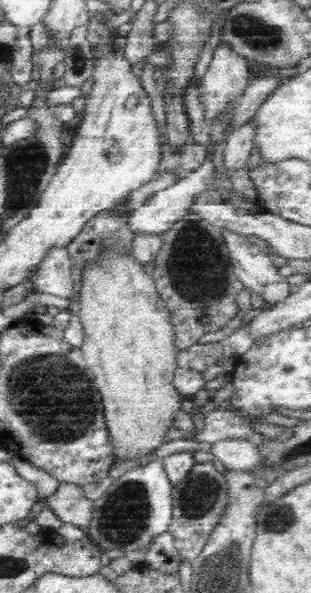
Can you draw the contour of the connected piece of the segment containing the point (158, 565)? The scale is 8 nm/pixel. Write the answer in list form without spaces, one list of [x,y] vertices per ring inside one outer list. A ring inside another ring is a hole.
[[[167,531],[152,536],[146,548],[145,562],[149,567],[178,573],[182,555],[173,548],[172,536]]]

